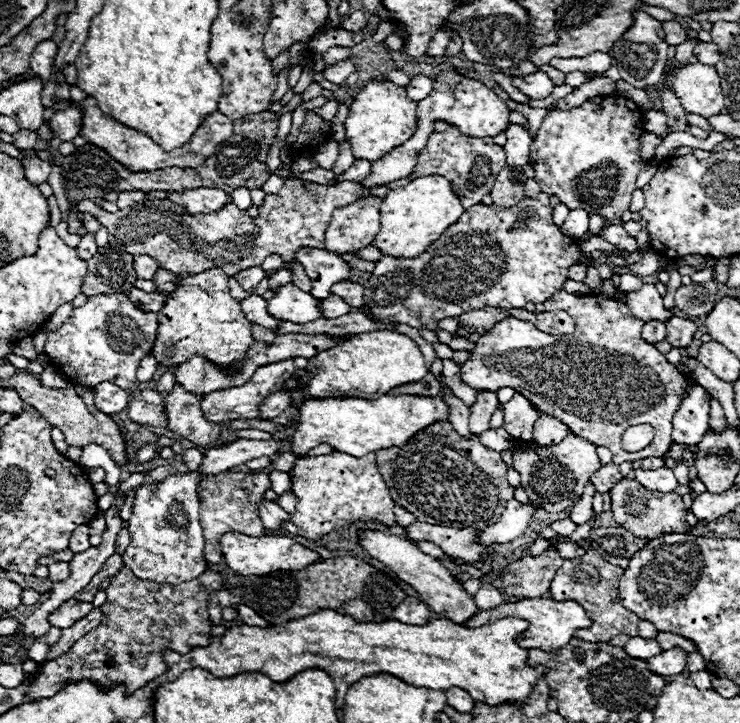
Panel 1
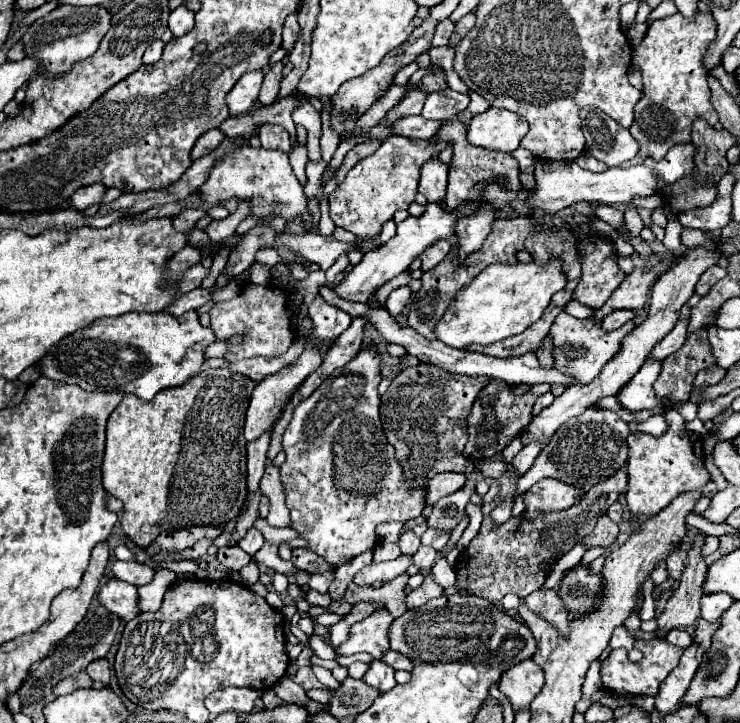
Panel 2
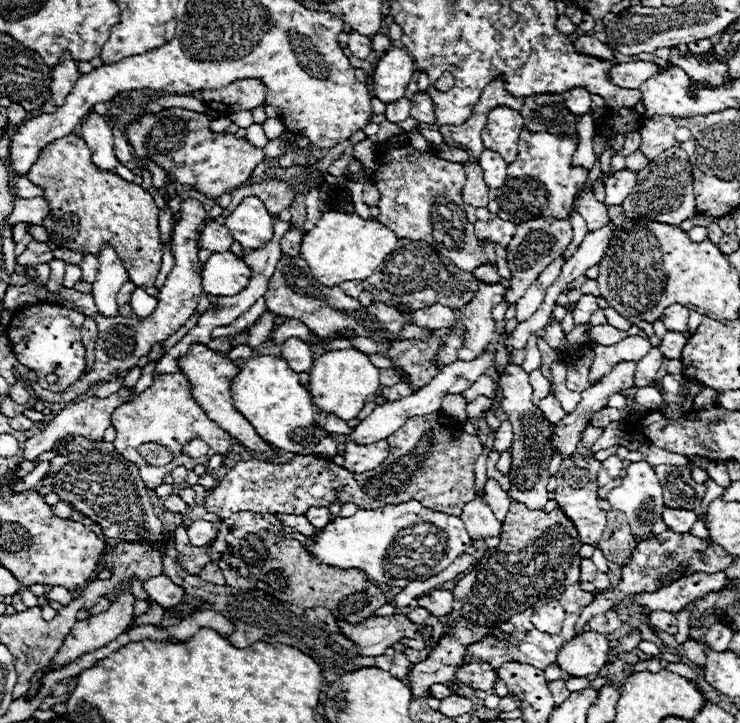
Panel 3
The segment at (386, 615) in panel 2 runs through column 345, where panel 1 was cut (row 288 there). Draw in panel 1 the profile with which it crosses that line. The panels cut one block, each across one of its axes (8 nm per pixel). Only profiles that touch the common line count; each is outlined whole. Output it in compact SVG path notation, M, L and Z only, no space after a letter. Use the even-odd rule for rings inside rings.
M644 284L642 290L630 292L626 294L626 298L628 298L626 304L632 308L632 314L644 322L658 320L666 324L668 318L672 318L672 310L664 306L664 300L654 288L654 284Z

